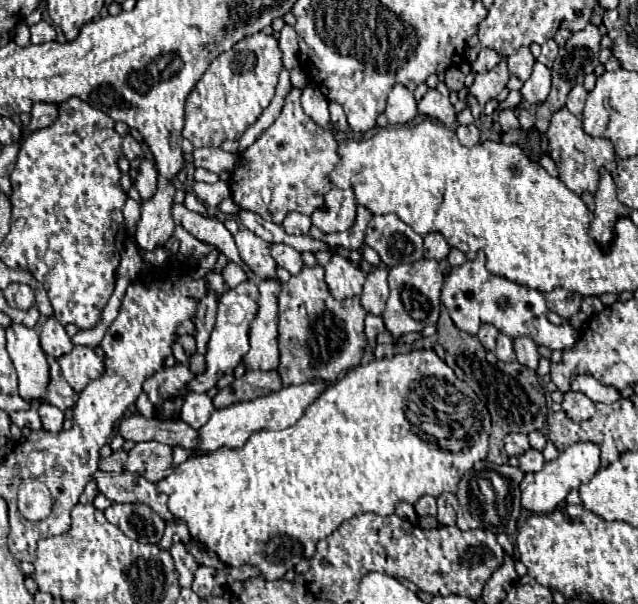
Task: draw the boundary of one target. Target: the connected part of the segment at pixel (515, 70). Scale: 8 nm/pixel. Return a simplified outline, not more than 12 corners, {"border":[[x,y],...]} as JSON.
{"border":[[520,47],[508,59],[508,69],[526,81],[534,67],[528,47]]}

